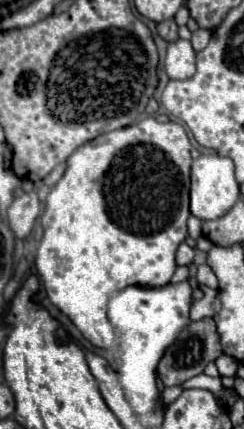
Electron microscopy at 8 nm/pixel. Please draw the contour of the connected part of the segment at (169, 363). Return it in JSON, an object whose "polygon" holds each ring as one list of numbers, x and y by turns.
{"polygon":[[202,318,198,322,190,322,180,334,178,340,166,348,160,364,158,364,158,376,164,382,164,386,180,386,180,382,198,376,204,372,206,364,216,360,222,354,220,338,216,334,216,324,212,318]]}

